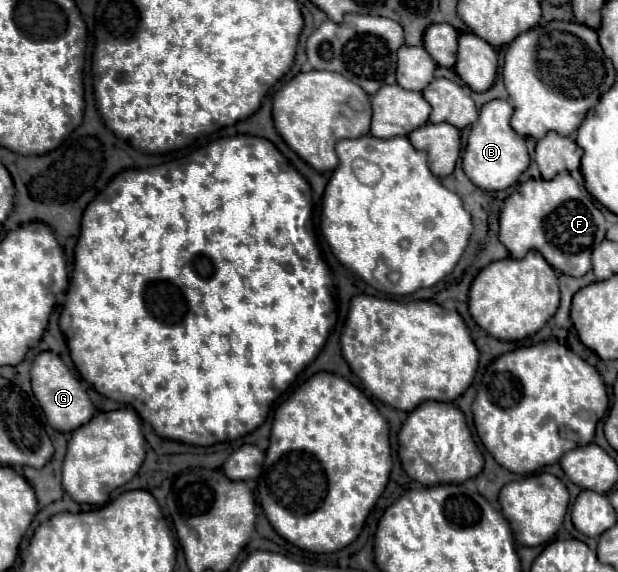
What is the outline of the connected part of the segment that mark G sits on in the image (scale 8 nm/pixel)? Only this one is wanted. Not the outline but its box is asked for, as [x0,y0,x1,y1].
[32,352,94,432]

